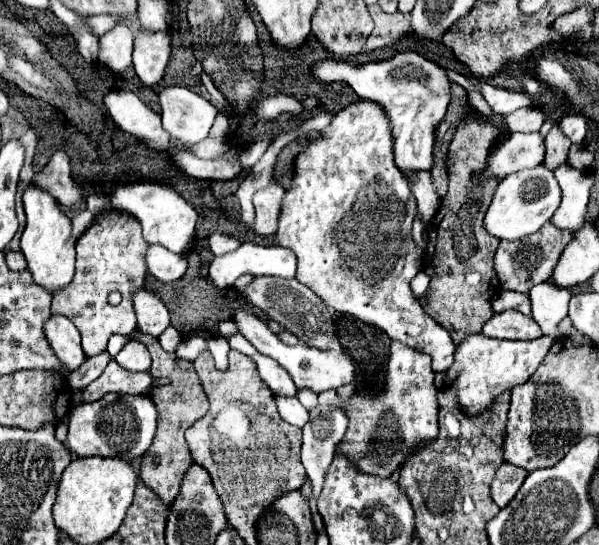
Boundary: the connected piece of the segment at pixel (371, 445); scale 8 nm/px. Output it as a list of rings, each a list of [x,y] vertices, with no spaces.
[[[392,341],[382,395],[367,397],[354,393],[348,401],[342,401],[336,391],[324,391],[324,395],[318,397],[320,405],[340,405],[350,421],[336,451],[366,475],[380,479],[392,477],[412,453],[438,437],[438,389],[434,375],[428,355]]]

